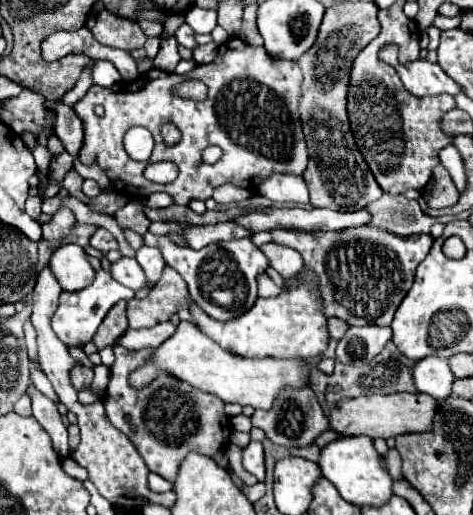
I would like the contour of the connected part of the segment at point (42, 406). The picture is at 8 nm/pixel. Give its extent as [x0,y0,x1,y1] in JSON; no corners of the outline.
[27,383,69,459]

